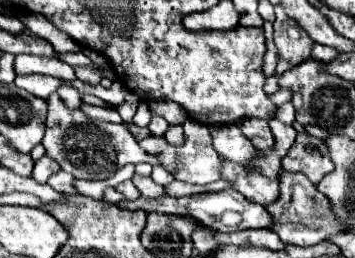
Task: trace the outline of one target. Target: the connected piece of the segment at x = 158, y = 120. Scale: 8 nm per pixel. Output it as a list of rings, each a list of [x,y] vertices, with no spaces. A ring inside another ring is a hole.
[[[152,116],[152,122],[148,128],[152,132],[152,137],[163,137],[164,132],[170,128],[170,124],[162,116]]]

